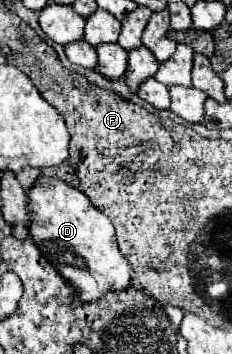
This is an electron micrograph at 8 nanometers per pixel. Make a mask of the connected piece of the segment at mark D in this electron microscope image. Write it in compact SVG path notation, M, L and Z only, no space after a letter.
M40 175L28 191L28 211L32 215L28 231L36 247L74 285L76 293L84 295L84 301L96 301L108 291L130 287L130 265L118 249L114 227L82 191L56 177Z

